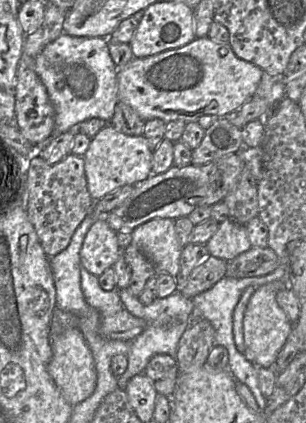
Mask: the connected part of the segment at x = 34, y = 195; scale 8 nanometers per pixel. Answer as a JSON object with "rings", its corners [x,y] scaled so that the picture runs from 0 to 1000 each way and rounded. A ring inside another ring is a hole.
{"rings":[[[229,362],[196,383],[160,388],[108,364],[88,409],[78,411],[78,447],[95,518],[150,603],[173,608],[219,586],[242,548],[294,506],[310,478],[284,442],[275,369]]]}

